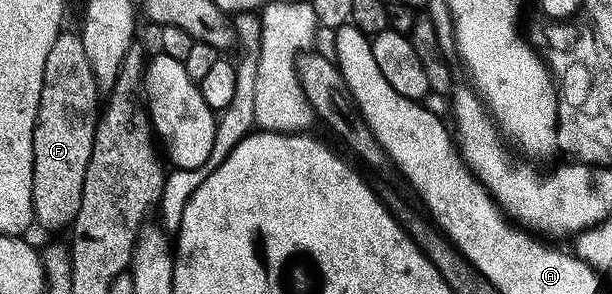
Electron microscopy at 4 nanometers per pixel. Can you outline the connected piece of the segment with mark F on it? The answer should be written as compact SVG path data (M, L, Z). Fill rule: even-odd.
M80 33L57 35L43 68L43 92L39 96L33 129L33 216L45 230L72 227L83 200L83 180L91 160L99 117L99 93L87 62Z

